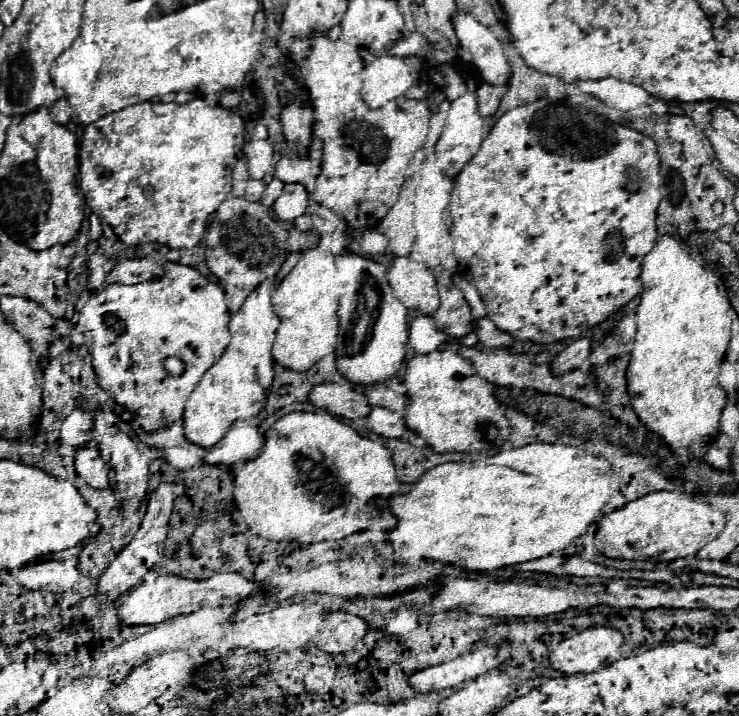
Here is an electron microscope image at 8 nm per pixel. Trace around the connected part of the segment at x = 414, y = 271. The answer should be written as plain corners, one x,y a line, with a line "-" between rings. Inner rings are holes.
410,256
394,258
388,268
390,286
406,308
416,308
426,316
434,316
440,306
436,276

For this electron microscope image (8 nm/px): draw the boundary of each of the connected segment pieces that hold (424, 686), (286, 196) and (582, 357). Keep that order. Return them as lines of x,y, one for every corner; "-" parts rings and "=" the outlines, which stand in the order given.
502,644
496,648
490,648
490,646
476,648
472,652
460,654
454,660
414,672
410,682
422,694
430,690
440,690
440,688
456,688
466,680
478,678
490,670
496,670
506,660
508,652
510,652
508,644
=
284,184
280,196
272,204
272,210
282,222
292,222
306,212
306,206
308,206
306,188
300,184
=
576,338
572,340
552,362
552,366
556,370
574,370
574,368
580,368
590,356
590,340
588,338

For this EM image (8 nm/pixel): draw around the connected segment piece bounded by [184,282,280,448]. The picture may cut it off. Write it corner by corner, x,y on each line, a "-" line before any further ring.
272,282
260,284
242,304
242,308
232,314
228,330
232,332
232,342
228,344
226,352
220,356
216,364
208,368
202,376
200,384
192,390
188,408
184,414
186,436
202,446
208,448
218,442
228,426
242,418
254,418
274,380
274,358
272,358
272,344
276,338
276,330
280,326
280,318
270,304
268,292

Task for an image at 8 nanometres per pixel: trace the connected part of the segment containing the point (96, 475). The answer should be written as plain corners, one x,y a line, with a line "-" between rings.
90,446
78,448
76,458
74,458
74,466
82,468
90,486
96,486
96,488
108,486
110,466
108,466
108,462
104,460
104,456
98,448
90,448

